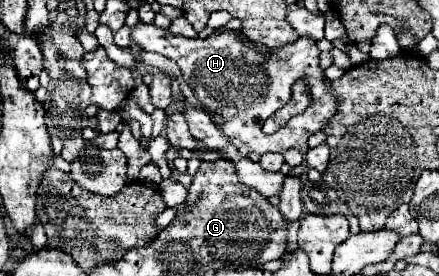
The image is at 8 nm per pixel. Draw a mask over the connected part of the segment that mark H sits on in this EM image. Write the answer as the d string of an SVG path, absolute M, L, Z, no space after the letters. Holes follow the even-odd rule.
M139 20L131 28L131 40L147 52L163 54L179 64L185 82L191 86L199 102L213 114L219 114L213 116L213 122L217 122L225 136L229 136L231 144L241 152L241 156L247 156L249 152L255 152L259 156L267 152L285 154L289 148L307 152L309 136L321 130L337 108L337 98L333 96L333 90L327 92L323 88L325 74L319 68L319 50L315 46L315 40L309 38L299 38L297 44L289 44L289 48L273 48L273 54L265 56L261 50L245 48L241 44L241 38L233 32L221 32L207 38L191 40L183 36L173 36L169 30ZM297 80L309 86L311 102L307 110L291 118L275 134L263 134L263 122L293 98L291 92Z

